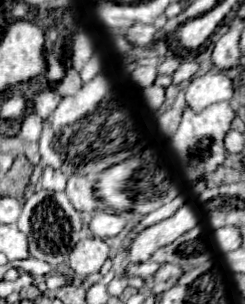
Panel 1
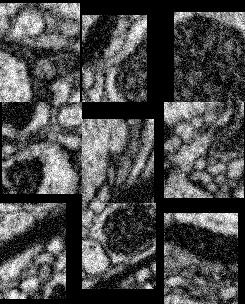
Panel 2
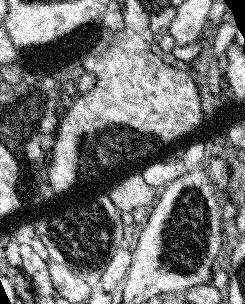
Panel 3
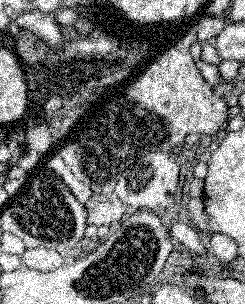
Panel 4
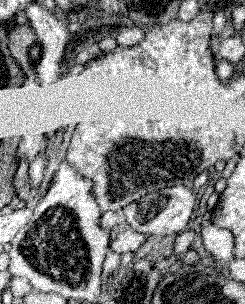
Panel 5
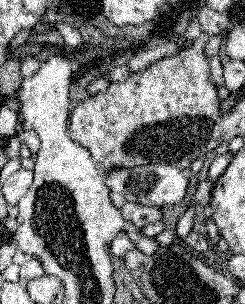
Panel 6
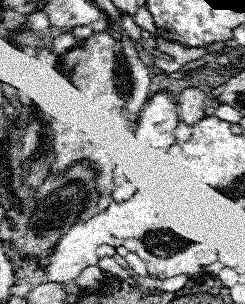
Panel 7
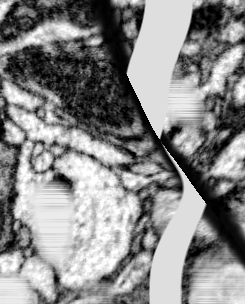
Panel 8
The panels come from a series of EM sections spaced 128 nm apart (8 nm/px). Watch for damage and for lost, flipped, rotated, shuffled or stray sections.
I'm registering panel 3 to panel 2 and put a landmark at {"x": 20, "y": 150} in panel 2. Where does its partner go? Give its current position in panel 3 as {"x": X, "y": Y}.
{"x": 242, "y": 219}

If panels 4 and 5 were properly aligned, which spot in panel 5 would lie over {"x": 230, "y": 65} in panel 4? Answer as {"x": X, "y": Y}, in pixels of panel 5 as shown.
{"x": 243, "y": 53}

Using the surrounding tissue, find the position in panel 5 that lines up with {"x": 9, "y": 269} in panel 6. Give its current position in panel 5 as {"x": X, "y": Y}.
{"x": 1, "y": 289}

